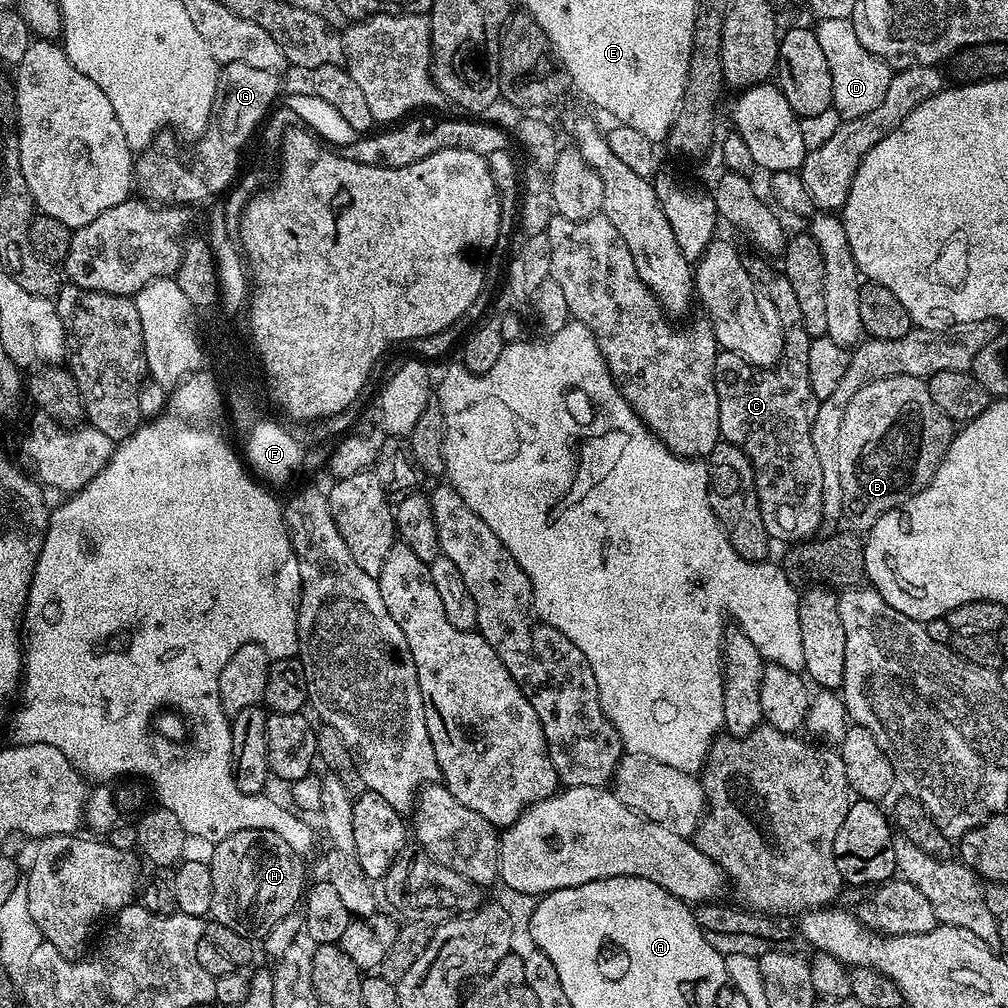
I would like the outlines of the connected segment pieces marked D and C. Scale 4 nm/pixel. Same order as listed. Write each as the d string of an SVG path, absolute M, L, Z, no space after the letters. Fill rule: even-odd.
M830 18L819 21L814 28L818 43L826 53L826 62L830 62L830 74L834 82L832 108L840 115L841 121L862 118L862 114L870 114L878 102L886 94L892 81L893 69L885 60L880 60L862 42L858 42L858 34L854 30L851 19Z
M784 330L784 355L779 364L770 368L759 368L751 364L746 358L742 358L736 352L726 352L723 350L716 353L716 365L714 374L716 375L716 389L718 390L718 422L720 423L720 435L723 443L736 444L747 454L752 463L752 468L756 472L756 493L758 502L762 510L762 522L766 522L766 532L773 540L788 540L787 542L803 542L811 540L821 531L823 518L820 517L820 470L817 468L816 456L813 455L812 445L809 444L808 432L814 426L814 418L818 414L820 401L816 399L814 390L810 390L810 378L808 377L808 359L810 358L810 346L813 337L806 334L806 330Z

